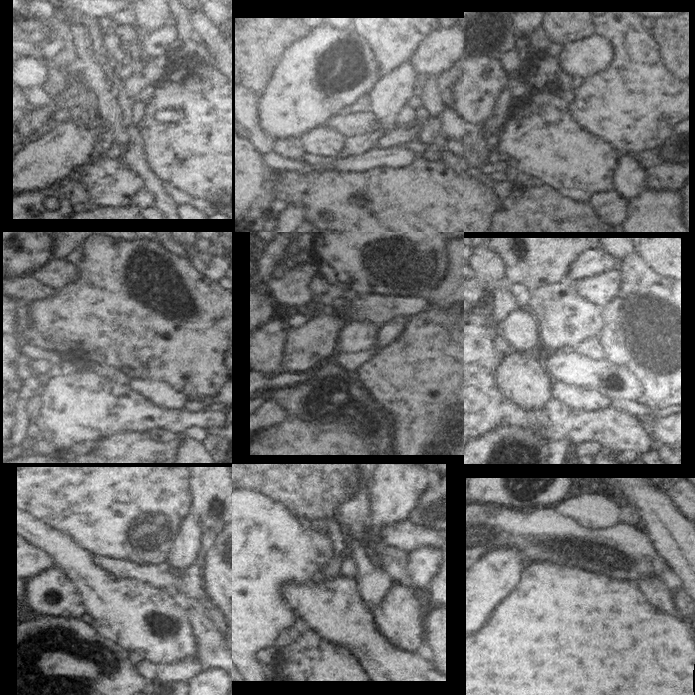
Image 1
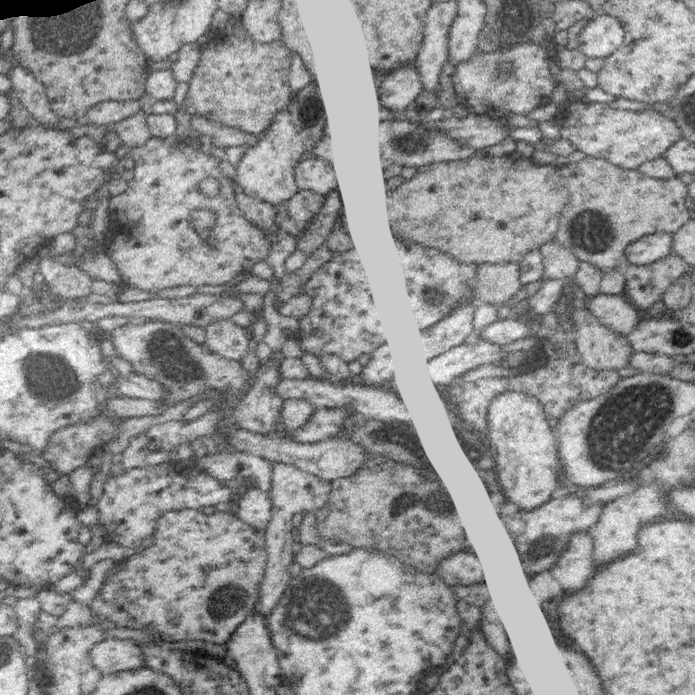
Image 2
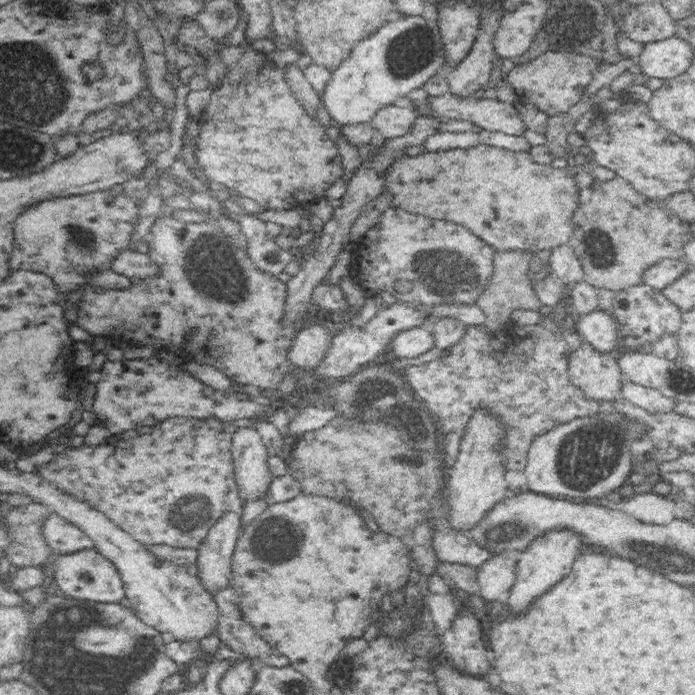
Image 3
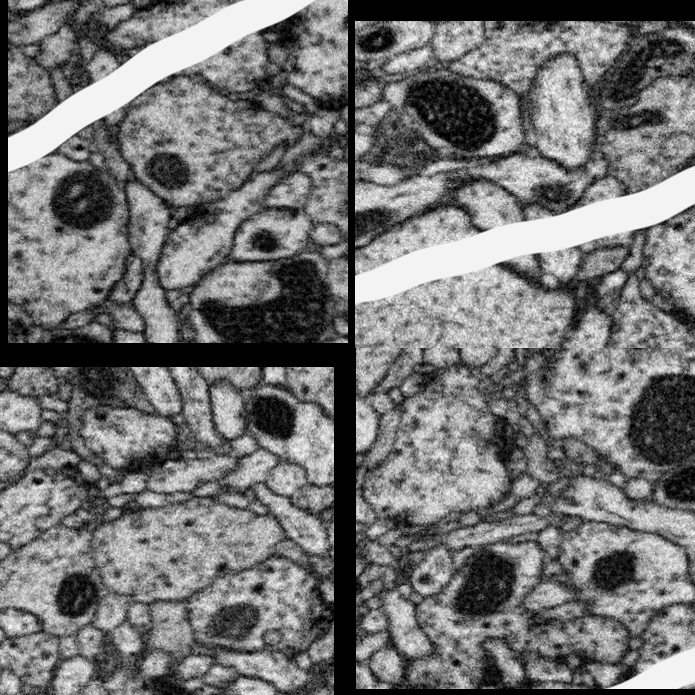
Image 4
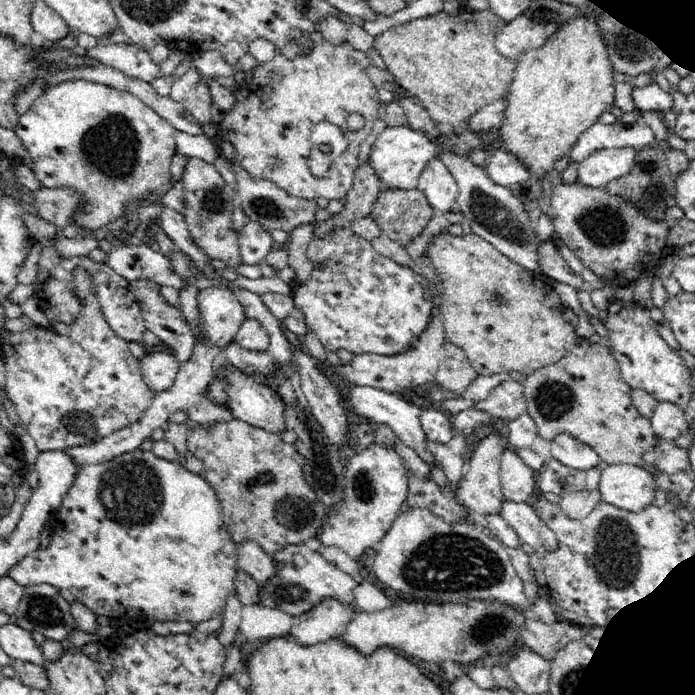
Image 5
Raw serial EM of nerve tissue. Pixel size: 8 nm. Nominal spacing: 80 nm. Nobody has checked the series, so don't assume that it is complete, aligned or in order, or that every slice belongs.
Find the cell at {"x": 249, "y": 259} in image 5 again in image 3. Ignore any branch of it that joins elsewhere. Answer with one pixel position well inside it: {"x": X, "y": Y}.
{"x": 267, "y": 256}

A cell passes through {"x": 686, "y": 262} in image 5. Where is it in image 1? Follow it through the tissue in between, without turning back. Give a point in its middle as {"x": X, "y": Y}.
{"x": 583, "y": 58}

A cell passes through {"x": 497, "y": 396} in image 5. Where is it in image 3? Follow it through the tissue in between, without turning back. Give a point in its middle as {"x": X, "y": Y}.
{"x": 565, "y": 264}

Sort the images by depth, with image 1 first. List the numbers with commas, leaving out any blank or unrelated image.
1, 3, 4, 2, 5

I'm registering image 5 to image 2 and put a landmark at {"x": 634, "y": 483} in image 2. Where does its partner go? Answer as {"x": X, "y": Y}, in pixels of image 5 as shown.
{"x": 414, "y": 616}

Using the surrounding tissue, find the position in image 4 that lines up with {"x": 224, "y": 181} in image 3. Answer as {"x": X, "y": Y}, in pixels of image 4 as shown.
{"x": 470, "y": 504}

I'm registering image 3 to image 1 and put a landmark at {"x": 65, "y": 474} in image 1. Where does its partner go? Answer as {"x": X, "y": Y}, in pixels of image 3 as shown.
{"x": 107, "y": 456}

